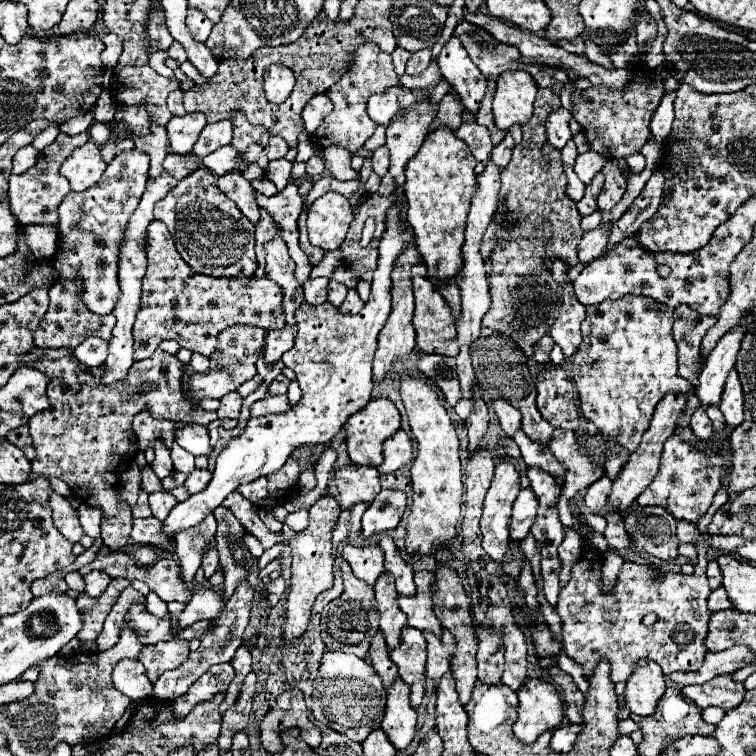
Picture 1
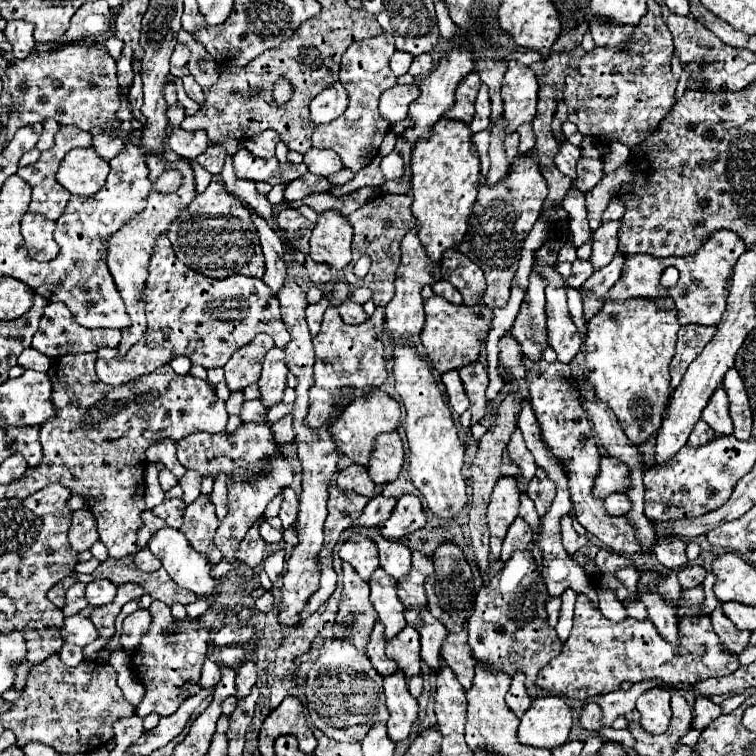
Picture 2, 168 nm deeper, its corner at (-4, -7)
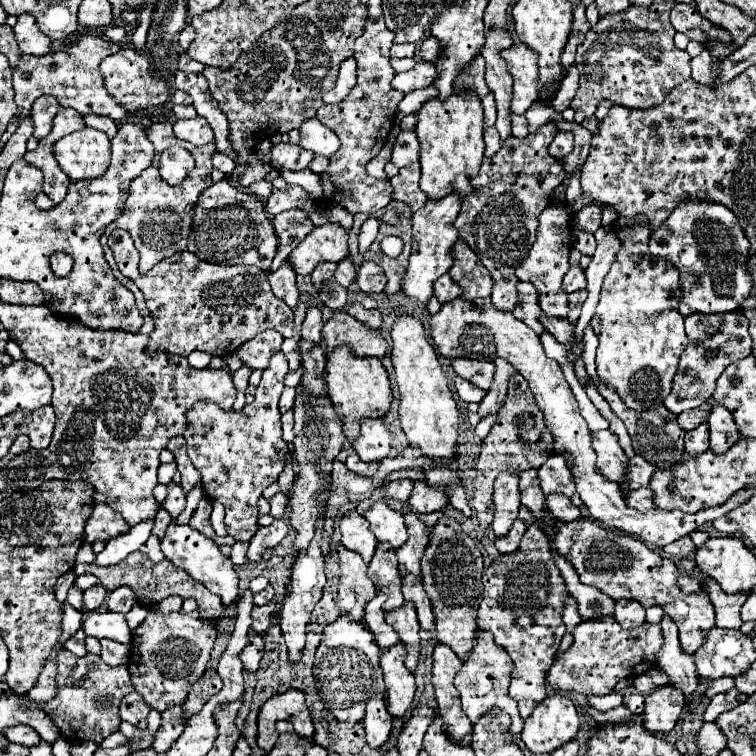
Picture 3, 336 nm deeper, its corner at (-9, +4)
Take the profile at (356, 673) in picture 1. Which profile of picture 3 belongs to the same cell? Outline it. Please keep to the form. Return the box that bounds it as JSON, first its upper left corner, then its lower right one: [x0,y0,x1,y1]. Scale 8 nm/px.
[314,616,384,722]

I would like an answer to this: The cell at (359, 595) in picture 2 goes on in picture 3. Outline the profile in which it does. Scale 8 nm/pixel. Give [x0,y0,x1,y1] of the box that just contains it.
[336,546,376,620]

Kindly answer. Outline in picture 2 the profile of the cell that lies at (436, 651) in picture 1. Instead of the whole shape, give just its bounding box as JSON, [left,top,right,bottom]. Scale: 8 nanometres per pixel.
[407,609,447,671]

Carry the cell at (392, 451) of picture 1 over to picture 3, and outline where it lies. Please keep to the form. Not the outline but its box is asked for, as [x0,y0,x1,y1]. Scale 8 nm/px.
[352,420,392,462]

